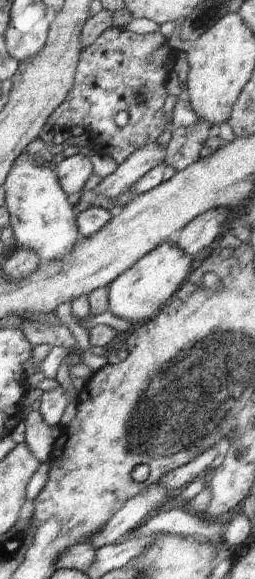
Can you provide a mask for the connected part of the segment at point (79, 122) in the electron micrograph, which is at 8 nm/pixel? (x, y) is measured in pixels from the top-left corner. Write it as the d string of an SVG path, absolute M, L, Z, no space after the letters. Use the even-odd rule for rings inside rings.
M135 26L109 28L93 45L87 46L82 51L81 61L78 63L76 71L74 89L67 96L67 101L54 111L47 124L54 130L62 129L64 131L81 126L86 133L98 135L103 143L103 149L112 149L107 153L118 165L121 165L135 151L155 143L163 135L163 131L171 129L171 126L165 121L163 107L169 97L167 81L173 72L172 67L176 54L181 47L183 46L178 41L177 28L169 37L159 31L140 32ZM121 111L127 111L129 114L129 122L123 127L119 127L115 123L115 117Z

